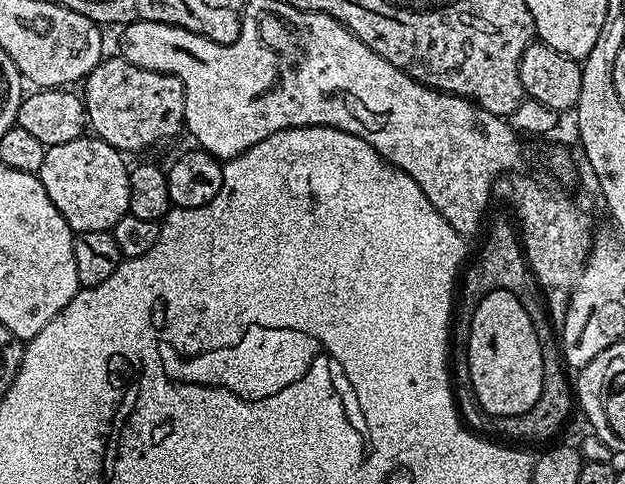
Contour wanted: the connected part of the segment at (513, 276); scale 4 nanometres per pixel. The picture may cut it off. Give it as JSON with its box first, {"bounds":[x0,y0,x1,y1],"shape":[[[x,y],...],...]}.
{"bounds":[478,222,576,443],"shape":[[[506,222],[491,224],[490,231],[486,234],[487,242],[478,254],[478,282],[482,285],[483,291],[507,290],[512,292],[512,296],[516,296],[516,300],[520,300],[520,304],[524,304],[524,312],[528,312],[532,328],[536,328],[536,340],[540,340],[540,352],[546,361],[546,367],[542,377],[540,400],[536,400],[536,404],[528,408],[528,412],[501,419],[500,426],[510,438],[519,438],[522,442],[549,443],[549,438],[569,420],[570,409],[575,409],[576,406],[576,398],[572,393],[571,379],[570,382],[566,379],[568,370],[560,357],[560,342],[550,320],[550,311],[546,309],[538,279],[526,263],[526,255],[519,241],[519,231],[511,223],[510,226]]]}

